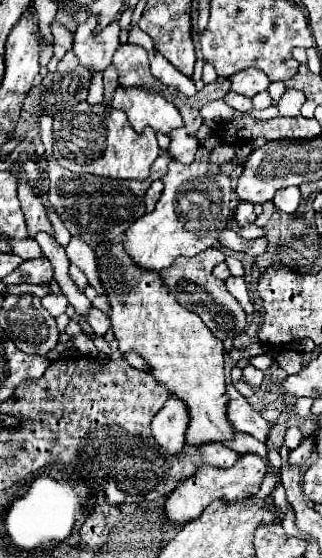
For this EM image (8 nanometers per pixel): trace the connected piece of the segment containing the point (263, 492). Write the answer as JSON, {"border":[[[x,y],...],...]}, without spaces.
{"border":[[[266,474],[266,478],[264,478],[264,482],[262,482],[260,492],[258,492],[258,494],[254,494],[254,496],[250,496],[250,498],[252,498],[252,500],[262,500],[262,498],[270,496],[270,494],[272,494],[272,490],[274,490],[274,476],[272,476],[272,474]]]}

